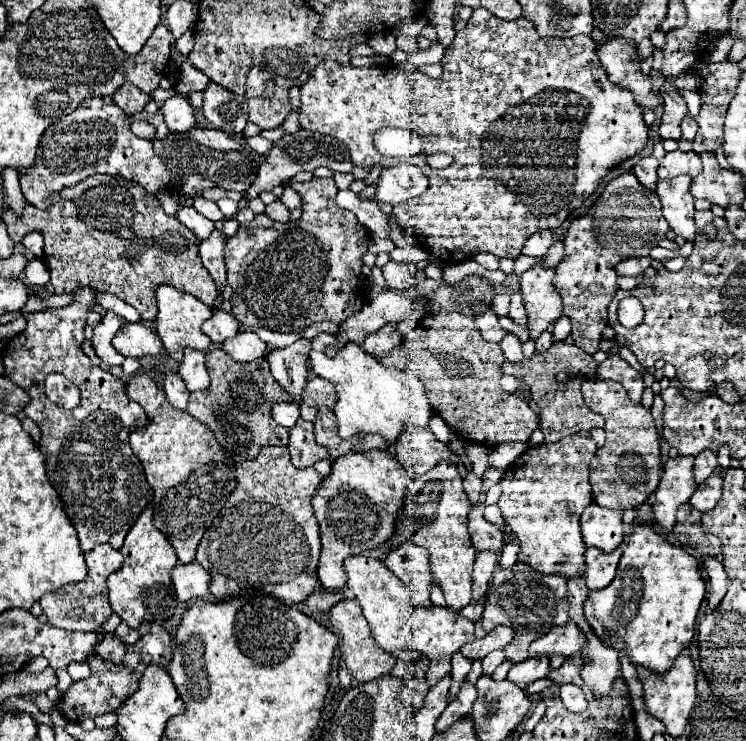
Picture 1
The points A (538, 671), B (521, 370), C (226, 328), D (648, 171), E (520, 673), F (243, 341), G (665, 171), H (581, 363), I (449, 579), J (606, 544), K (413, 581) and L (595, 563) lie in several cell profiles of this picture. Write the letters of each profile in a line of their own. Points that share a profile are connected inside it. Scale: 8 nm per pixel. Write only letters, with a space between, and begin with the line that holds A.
A E
B H
C
D
F
G
I
J
K
L

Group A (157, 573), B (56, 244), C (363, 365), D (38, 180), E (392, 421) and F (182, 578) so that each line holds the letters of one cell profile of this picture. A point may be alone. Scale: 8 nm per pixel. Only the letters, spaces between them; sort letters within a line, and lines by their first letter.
A
B
C E
D
F

